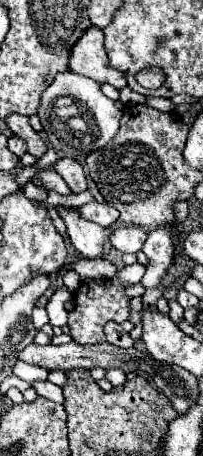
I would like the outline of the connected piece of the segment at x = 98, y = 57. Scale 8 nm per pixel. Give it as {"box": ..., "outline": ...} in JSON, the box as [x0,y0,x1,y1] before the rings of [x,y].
{"box":[70,27,126,89],"outline":[[[88,27],[70,49],[70,69],[98,83],[110,83],[116,89],[126,87],[126,77],[110,67],[104,49],[104,33],[98,27]]]}

